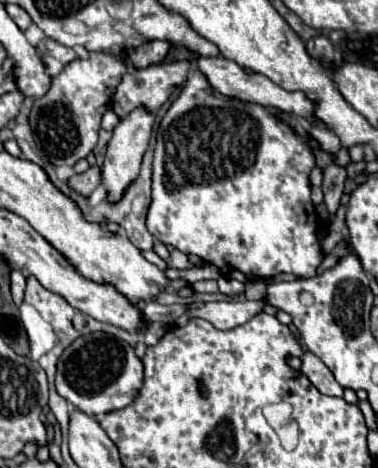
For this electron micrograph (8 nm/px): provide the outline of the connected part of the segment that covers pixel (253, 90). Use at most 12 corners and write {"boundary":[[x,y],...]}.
{"boundary":[[199,58],[209,84],[225,96],[301,116],[315,104],[233,60]]}

